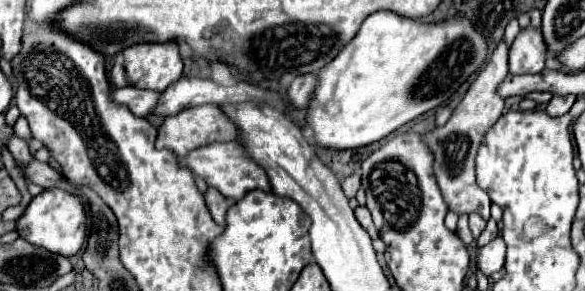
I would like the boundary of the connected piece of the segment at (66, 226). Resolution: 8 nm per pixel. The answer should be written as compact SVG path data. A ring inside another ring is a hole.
M60 188L44 190L32 198L24 214L18 218L16 232L20 238L32 242L38 248L44 248L60 256L72 256L82 248L86 238L86 212L78 196L68 194L66 190Z

